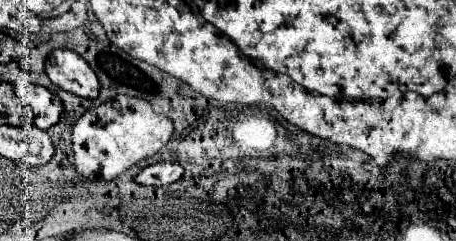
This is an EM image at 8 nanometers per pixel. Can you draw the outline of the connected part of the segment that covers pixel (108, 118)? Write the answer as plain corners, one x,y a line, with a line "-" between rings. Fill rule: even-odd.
117,95
115,99
85,111
73,125
75,167
83,177
99,175
103,179
113,179
141,159
155,155
171,139
173,131
173,121
167,115
157,113
147,99

